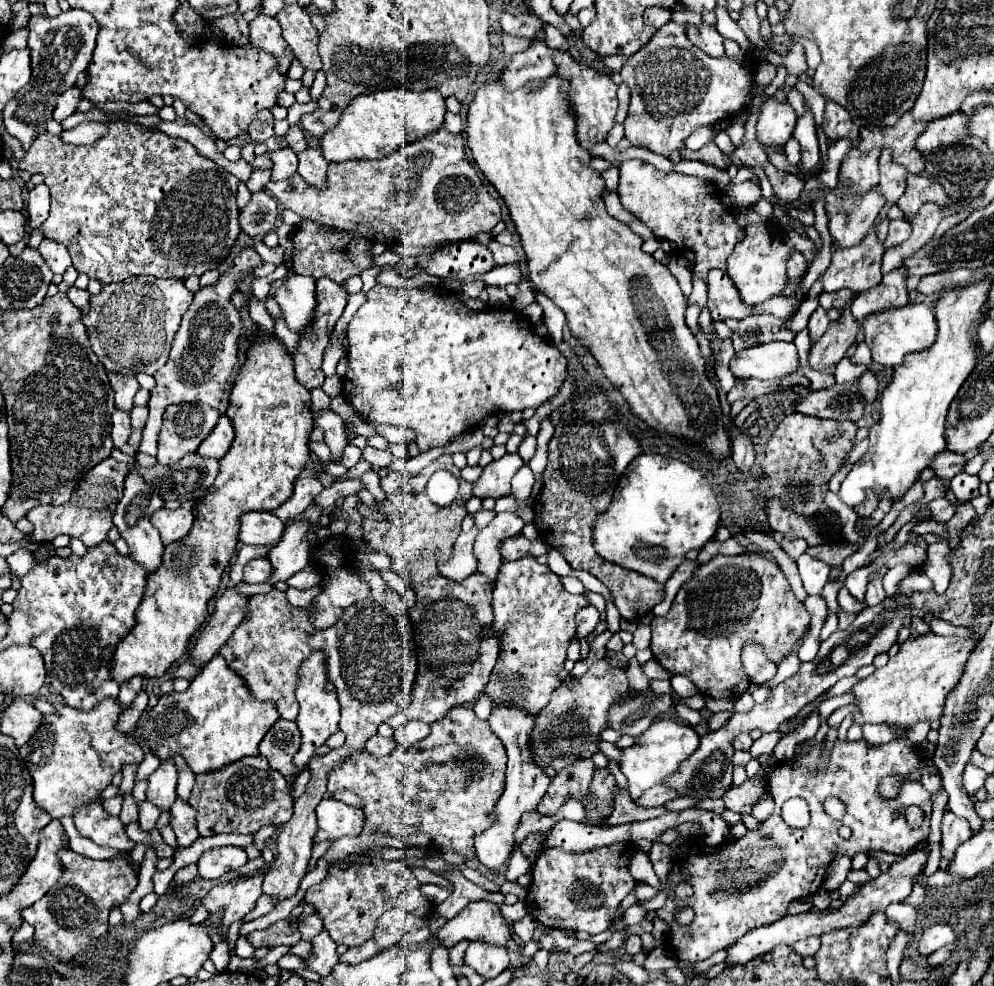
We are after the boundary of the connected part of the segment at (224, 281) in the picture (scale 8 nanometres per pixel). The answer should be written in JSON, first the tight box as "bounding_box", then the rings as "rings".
{"bounding_box":[138,247,262,455],"rings":[[[246,247],[234,259],[234,265],[218,279],[218,283],[194,293],[194,301],[184,313],[180,329],[172,341],[170,357],[166,365],[154,373],[156,387],[150,391],[150,401],[148,401],[150,417],[144,427],[138,451],[156,455],[156,439],[166,405],[194,403],[194,401],[208,403],[214,409],[220,405],[222,393],[228,389],[232,369],[238,361],[238,337],[242,333],[240,313],[236,311],[234,305],[230,305],[230,295],[238,291],[238,281],[248,277],[252,269],[260,263],[262,259],[258,257],[258,253],[252,247]]]}

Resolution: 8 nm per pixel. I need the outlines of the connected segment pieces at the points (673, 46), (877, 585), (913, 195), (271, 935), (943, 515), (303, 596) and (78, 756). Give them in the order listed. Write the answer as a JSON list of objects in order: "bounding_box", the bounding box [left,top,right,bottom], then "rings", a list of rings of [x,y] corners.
[{"bounding_box":[620,21,752,155],"rings":[[[674,21],[662,25],[646,47],[628,57],[620,75],[632,93],[628,117],[624,121],[626,139],[632,143],[646,143],[650,151],[660,155],[668,155],[674,149],[684,147],[684,139],[700,125],[714,125],[720,119],[738,115],[748,99],[746,89],[752,85],[752,73],[746,67],[740,67],[726,55],[720,59],[706,57],[706,53],[694,47],[686,37],[686,25],[678,25]]]},{"bounding_box":[866,579,886,607],"rings":[[[880,579],[870,581],[870,583],[868,583],[868,591],[866,591],[866,605],[868,605],[868,607],[878,605],[878,603],[884,601],[884,597],[886,597],[886,593],[884,593],[884,589],[882,589],[882,581],[880,581]]]},{"bounding_box":[898,173,950,221],"rings":[[[910,173],[906,193],[898,201],[898,207],[904,211],[906,221],[912,221],[916,217],[918,209],[928,201],[938,203],[938,205],[948,205],[950,197],[944,193],[944,189],[938,183],[922,177],[922,175]]]},{"bounding_box":[248,917,300,947],"rings":[[[292,917],[280,919],[268,929],[262,931],[252,931],[248,935],[248,941],[252,947],[276,947],[276,945],[296,945],[300,941],[300,931],[298,931],[298,921]]]},{"bounding_box":[928,498,961,522],"rings":[[[937,498],[928,503],[928,507],[932,513],[932,520],[937,522],[947,522],[956,513],[956,507],[961,504],[957,501],[956,504],[951,505],[951,503],[945,498]]]},{"bounding_box":[286,583,322,608],"rings":[[[322,583],[315,585],[314,589],[309,590],[297,590],[289,588],[286,591],[288,602],[296,608],[306,608],[311,603],[312,599],[320,593],[322,589]]]},{"bounding_box":[20,697,142,860],"rings":[[[114,697],[102,699],[90,711],[74,709],[66,703],[54,703],[54,709],[56,713],[44,715],[42,725],[36,729],[30,741],[20,747],[20,755],[26,759],[28,771],[34,779],[34,801],[46,813],[50,813],[52,819],[62,823],[72,851],[97,860],[117,857],[120,851],[96,845],[82,837],[72,821],[72,815],[78,805],[100,797],[100,791],[110,785],[112,777],[126,763],[140,763],[142,749],[136,743],[130,743],[132,737],[116,729],[118,715],[124,711],[124,707]]]}]

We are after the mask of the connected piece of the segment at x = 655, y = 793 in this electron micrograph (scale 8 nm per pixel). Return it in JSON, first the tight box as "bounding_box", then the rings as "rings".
{"bounding_box":[636,785,678,807],"rings":[[[654,785],[652,789],[648,789],[648,791],[636,801],[636,805],[640,805],[640,807],[660,807],[660,805],[664,805],[668,799],[676,799],[676,797],[678,797],[676,791],[672,791],[672,789],[664,787],[664,785]]]}

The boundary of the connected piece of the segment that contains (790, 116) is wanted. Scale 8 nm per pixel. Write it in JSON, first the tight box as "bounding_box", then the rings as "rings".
{"bounding_box":[756,97,798,147],"rings":[[[770,97],[762,105],[762,113],[760,113],[758,125],[756,125],[760,143],[764,147],[786,145],[786,141],[792,137],[796,121],[798,121],[798,115],[788,105],[788,101],[778,101],[776,97]]]}

